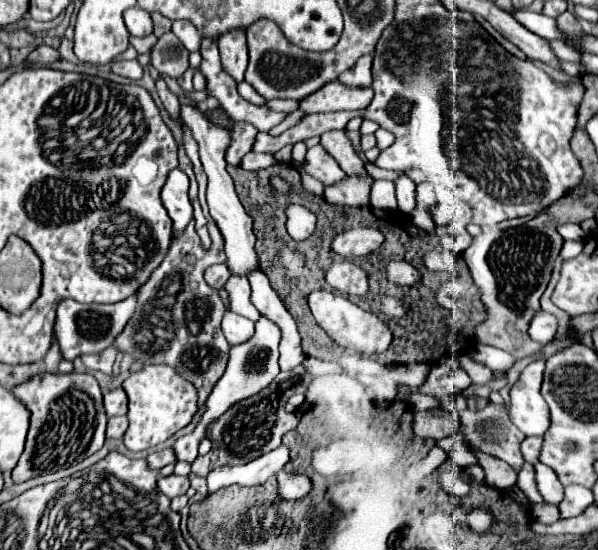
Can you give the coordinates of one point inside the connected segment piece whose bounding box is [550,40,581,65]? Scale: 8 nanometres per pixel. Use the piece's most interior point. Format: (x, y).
(563, 51)

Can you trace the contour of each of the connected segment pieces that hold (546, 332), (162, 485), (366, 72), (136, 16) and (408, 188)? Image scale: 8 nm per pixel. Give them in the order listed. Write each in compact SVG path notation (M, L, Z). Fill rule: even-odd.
M538 310L530 322L528 328L528 336L538 342L538 344L546 344L548 340L552 340L552 336L556 334L556 316L552 316L546 310Z
M172 474L172 476L168 476L168 478L158 476L158 490L160 490L162 494L166 494L168 498L182 496L182 494L186 494L188 488L190 488L188 476L176 476L176 474Z
M364 54L350 70L346 70L344 74L340 74L340 80L346 86L370 86L372 84L372 54Z
M134 6L132 10L126 10L124 12L124 22L126 22L126 28L132 36L136 38L144 38L148 34L152 34L152 18L150 18L150 12Z
M402 176L398 180L394 180L396 184L396 200L398 200L398 208L406 214L410 214L416 206L416 184L408 178Z

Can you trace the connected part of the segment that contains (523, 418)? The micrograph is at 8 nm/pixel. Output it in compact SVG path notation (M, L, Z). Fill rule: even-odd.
M544 358L530 362L510 390L512 404L508 408L508 418L526 436L542 436L548 430L548 404L540 394L544 364Z

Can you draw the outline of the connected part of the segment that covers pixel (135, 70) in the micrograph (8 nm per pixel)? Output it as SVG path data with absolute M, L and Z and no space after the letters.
M118 60L112 64L112 72L124 78L132 78L132 80L140 80L144 76L144 70L140 66L138 60Z

